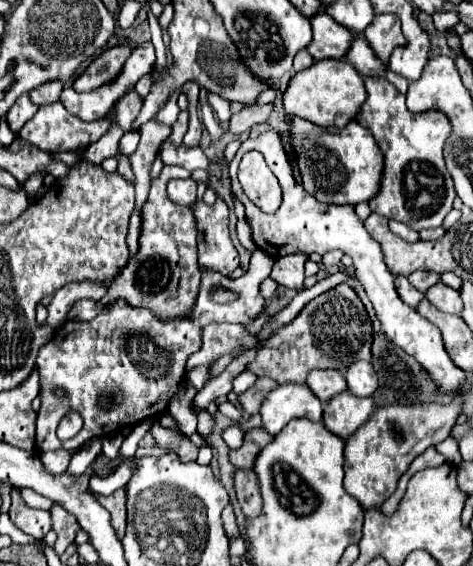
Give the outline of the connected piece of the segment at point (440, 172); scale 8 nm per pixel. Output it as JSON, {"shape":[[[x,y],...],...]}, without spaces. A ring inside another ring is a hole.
{"shape":[[[365,77],[365,89],[367,103],[357,113],[357,123],[373,133],[385,155],[383,183],[377,199],[369,201],[371,211],[387,219],[401,221],[415,231],[441,227],[455,201],[453,179],[443,159],[443,145],[449,137],[449,119],[445,119],[439,111],[413,115],[403,101],[403,93],[385,77]]]}

